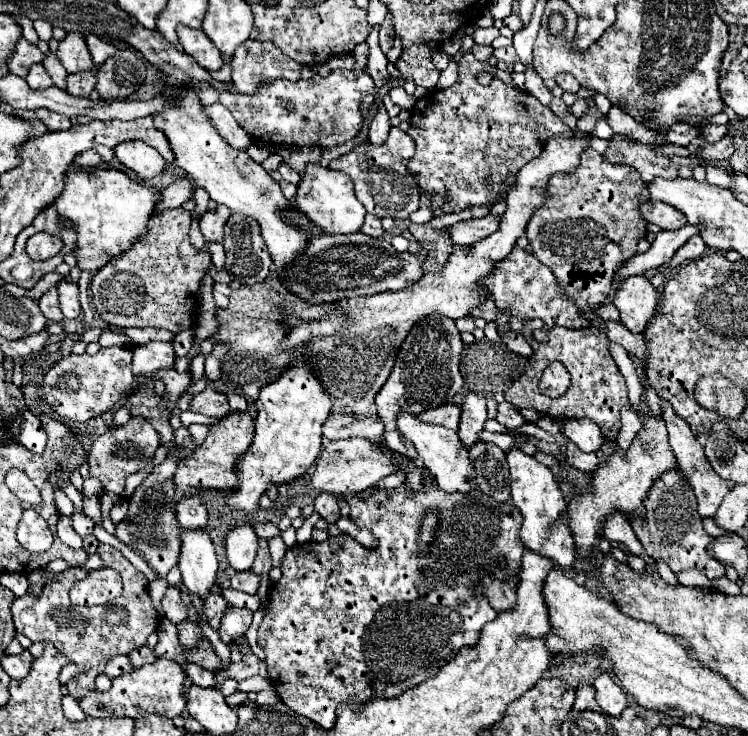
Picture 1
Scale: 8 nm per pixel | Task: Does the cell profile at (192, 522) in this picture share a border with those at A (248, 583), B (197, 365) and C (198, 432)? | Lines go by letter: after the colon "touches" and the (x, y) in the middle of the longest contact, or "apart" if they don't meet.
A: apart
B: apart
C: apart

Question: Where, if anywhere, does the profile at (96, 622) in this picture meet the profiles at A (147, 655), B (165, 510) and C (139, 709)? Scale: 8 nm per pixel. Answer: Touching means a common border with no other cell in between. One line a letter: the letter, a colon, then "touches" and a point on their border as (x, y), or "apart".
A: touches (137, 647)
B: touches (152, 602)
C: touches (87, 694)

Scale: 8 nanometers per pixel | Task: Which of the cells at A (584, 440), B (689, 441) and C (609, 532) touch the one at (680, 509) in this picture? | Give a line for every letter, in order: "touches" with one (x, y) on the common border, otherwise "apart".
A: apart
B: touches (692, 490)
C: touches (641, 542)

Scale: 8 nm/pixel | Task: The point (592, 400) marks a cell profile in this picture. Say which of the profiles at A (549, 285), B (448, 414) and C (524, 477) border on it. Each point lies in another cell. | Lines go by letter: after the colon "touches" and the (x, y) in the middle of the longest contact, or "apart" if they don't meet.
A: touches (569, 327)
B: apart
C: apart

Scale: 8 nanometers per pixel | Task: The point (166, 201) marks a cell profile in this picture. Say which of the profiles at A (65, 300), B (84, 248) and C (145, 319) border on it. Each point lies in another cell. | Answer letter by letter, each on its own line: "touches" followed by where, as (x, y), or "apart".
A: apart
B: touches (156, 203)
C: touches (166, 209)

